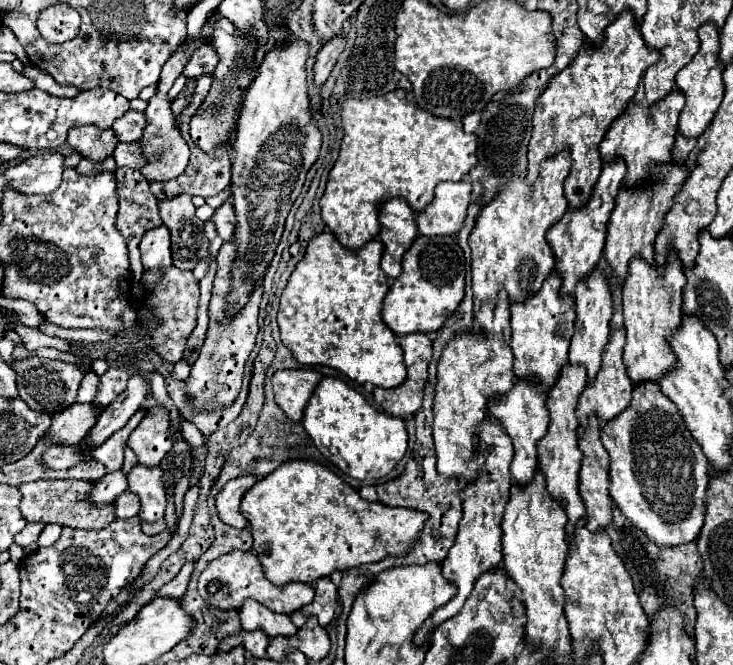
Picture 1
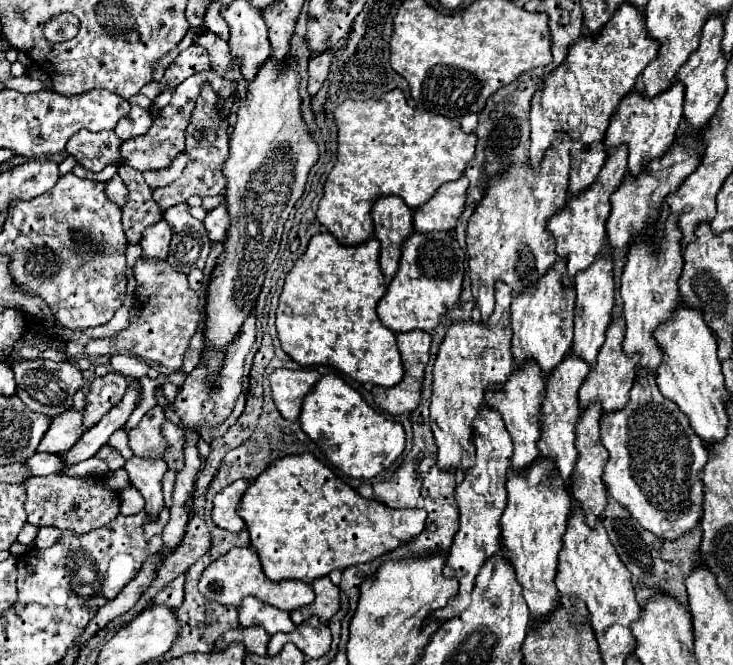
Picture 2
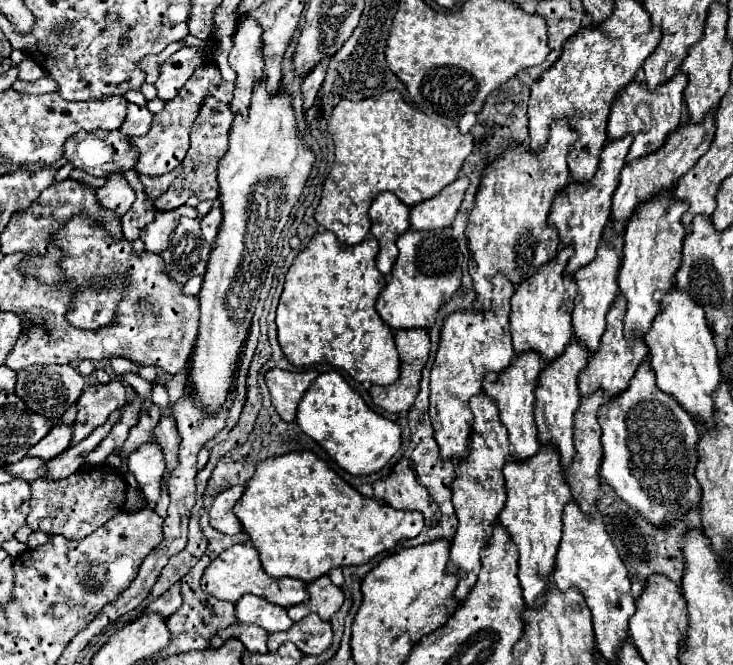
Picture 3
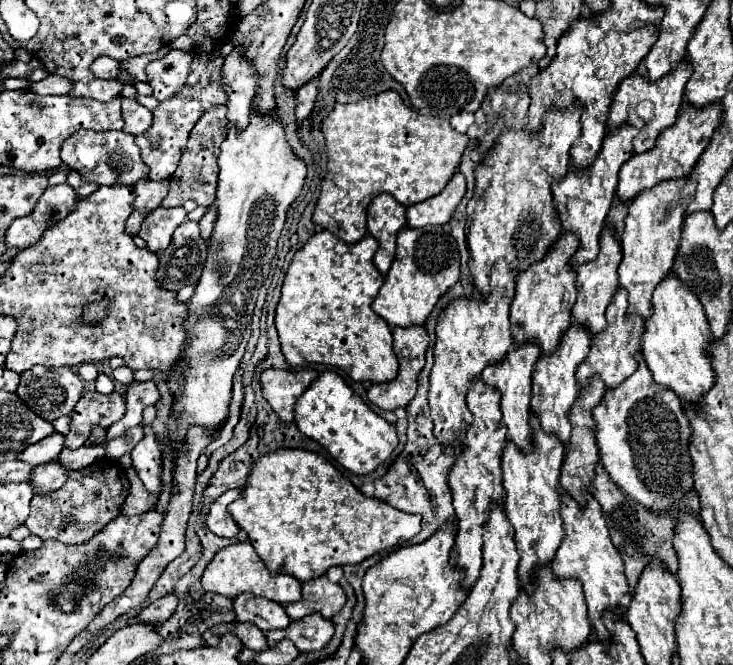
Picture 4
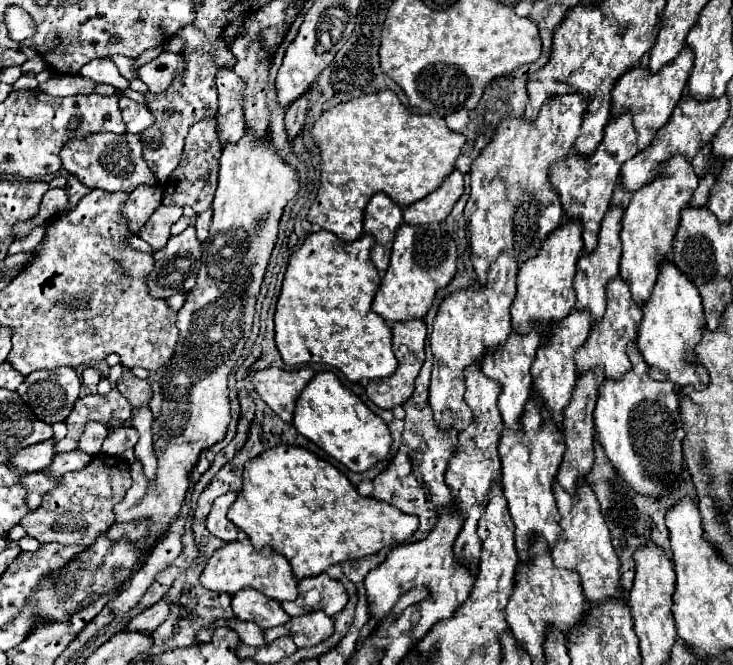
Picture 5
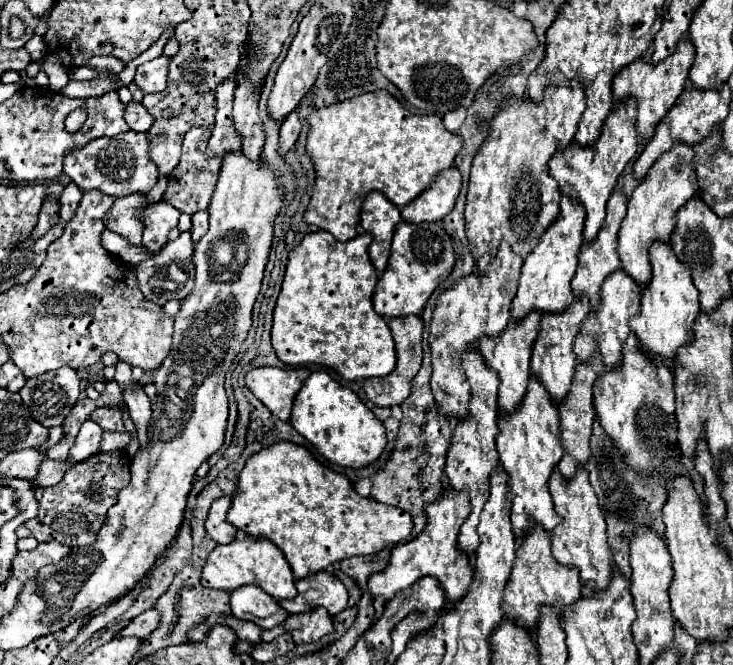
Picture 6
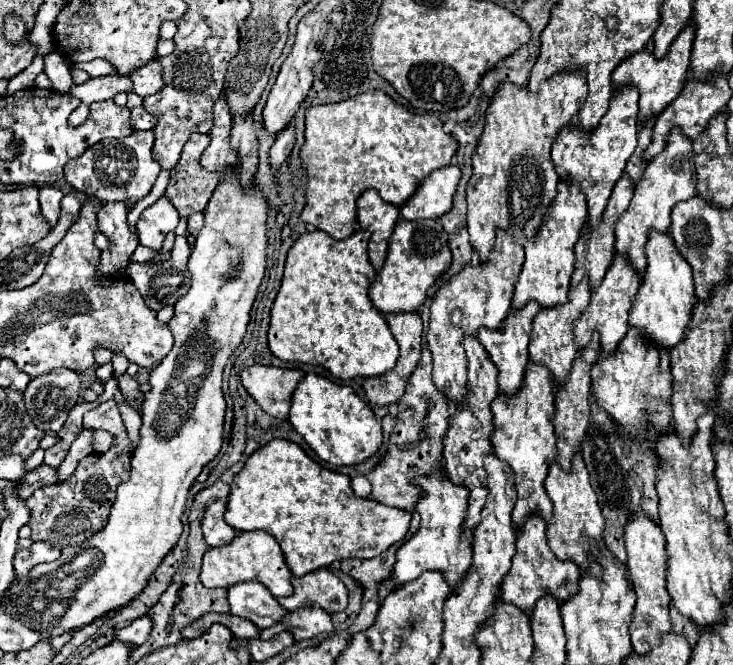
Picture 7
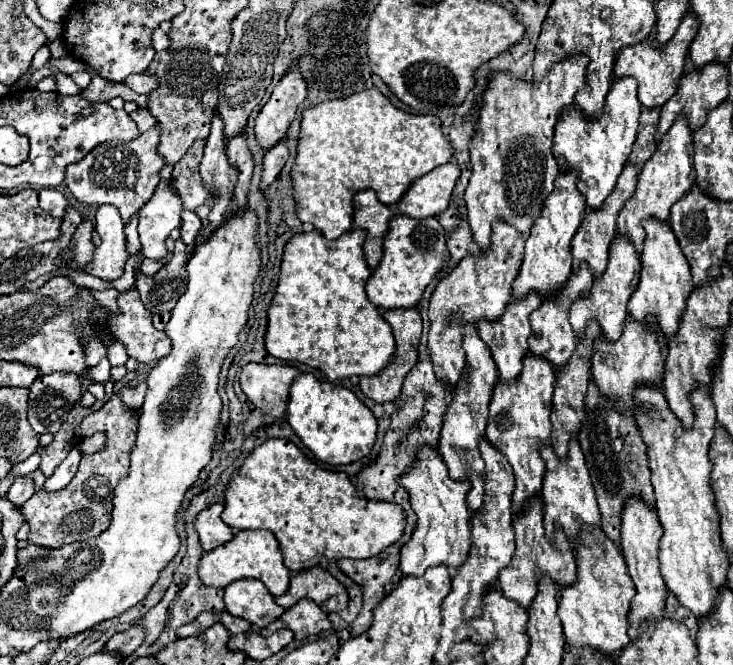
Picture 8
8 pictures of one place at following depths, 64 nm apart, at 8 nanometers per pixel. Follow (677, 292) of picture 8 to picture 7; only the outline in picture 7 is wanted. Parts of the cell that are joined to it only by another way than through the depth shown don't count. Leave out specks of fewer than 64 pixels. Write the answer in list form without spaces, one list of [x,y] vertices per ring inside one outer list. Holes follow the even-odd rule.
[[[652,230],[650,240],[646,244],[646,256],[648,268],[642,278],[642,286],[634,298],[636,302],[632,306],[628,324],[638,328],[644,334],[644,338],[652,340],[652,344],[670,350],[674,344],[684,340],[684,330],[690,324],[690,314],[698,300],[692,282],[692,268],[674,248],[672,236],[656,230]]]

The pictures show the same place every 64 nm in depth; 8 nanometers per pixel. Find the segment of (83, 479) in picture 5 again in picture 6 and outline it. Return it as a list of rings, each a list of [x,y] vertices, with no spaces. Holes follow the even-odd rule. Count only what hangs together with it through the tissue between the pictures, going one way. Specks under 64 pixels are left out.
[[[124,450],[100,452],[96,456],[90,456],[88,460],[74,464],[64,474],[64,480],[58,482],[56,486],[40,488],[40,492],[36,492],[36,498],[40,500],[38,516],[26,520],[24,526],[38,542],[56,540],[70,548],[90,546],[92,542],[96,542],[96,534],[104,526],[104,520],[108,518],[106,516],[108,508],[116,504],[120,488],[126,488],[128,484],[130,484],[130,458],[126,456]]]

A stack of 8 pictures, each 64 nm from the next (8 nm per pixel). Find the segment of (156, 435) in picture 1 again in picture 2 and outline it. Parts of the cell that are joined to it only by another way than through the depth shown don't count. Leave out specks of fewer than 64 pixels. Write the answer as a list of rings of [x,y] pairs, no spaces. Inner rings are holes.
[[[154,406],[146,412],[146,416],[140,420],[140,424],[130,430],[128,440],[130,448],[136,456],[146,460],[162,458],[166,452],[166,440],[162,436],[162,424],[166,420],[166,414],[160,406]]]

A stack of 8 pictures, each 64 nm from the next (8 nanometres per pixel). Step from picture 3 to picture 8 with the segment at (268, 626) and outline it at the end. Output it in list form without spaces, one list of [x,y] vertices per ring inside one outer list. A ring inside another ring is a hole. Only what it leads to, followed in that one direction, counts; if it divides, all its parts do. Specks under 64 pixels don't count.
[[[246,578],[230,584],[224,592],[226,610],[258,628],[266,628],[270,620],[280,618],[284,614],[284,608],[274,602],[274,596],[260,580]]]

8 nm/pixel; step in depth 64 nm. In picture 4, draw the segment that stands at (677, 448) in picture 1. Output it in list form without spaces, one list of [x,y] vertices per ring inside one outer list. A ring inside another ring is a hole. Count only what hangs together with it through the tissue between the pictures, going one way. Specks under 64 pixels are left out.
[[[638,354],[636,360],[638,360],[638,370],[628,380],[624,380],[624,384],[620,384],[618,388],[606,390],[602,402],[594,408],[594,420],[598,426],[596,438],[600,446],[602,466],[608,472],[610,480],[620,488],[620,492],[624,492],[624,496],[636,500],[650,512],[664,514],[674,502],[686,500],[694,488],[692,460],[688,456],[688,438],[692,428],[688,424],[688,418],[684,414],[678,396],[672,390],[662,388],[654,382],[652,372],[646,360],[642,358],[642,354]]]

